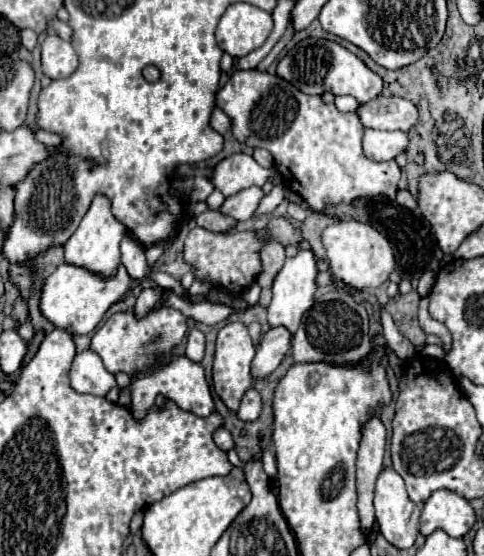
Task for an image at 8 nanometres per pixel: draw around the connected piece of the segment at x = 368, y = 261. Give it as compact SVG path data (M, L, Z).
M338 221L326 227L322 231L322 245L326 249L332 277L344 281L346 285L352 285L354 289L374 289L384 285L396 265L390 241L372 225L360 221Z

